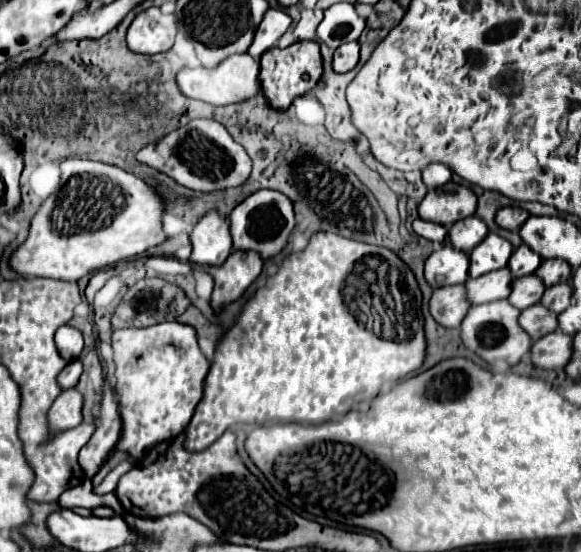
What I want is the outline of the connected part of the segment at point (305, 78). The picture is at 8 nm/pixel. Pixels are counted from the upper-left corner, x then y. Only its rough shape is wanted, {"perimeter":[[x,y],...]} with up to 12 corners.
{"perimeter":[[318,42],[262,56],[272,108],[288,108],[322,78]]}

